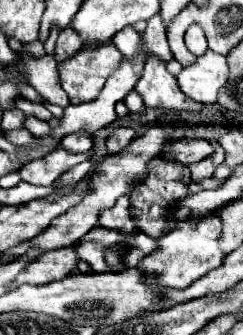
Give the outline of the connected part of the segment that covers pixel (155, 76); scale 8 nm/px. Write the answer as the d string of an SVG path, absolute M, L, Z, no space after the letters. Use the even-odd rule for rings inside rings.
M148 56L144 64L144 76L136 84L136 92L142 96L148 108L168 108L168 110L188 110L200 112L204 104L188 100L176 84L176 78L166 70L164 60Z

